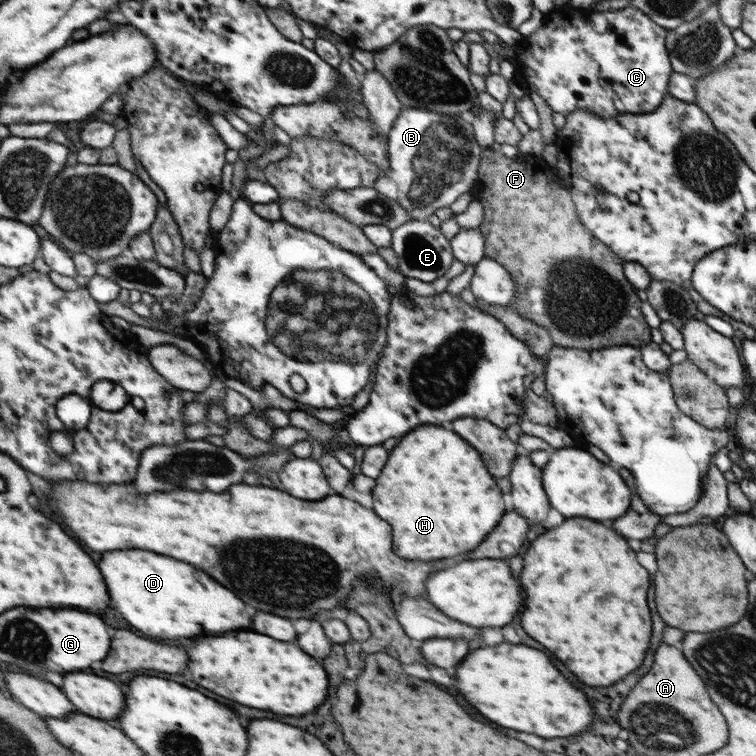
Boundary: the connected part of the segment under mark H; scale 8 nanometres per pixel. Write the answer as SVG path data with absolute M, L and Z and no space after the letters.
M419 426L415 432L403 436L403 440L391 450L391 460L387 460L383 476L375 478L371 495L375 514L381 520L387 520L391 532L395 532L395 556L403 560L441 560L471 552L483 542L485 534L495 528L503 514L499 488L487 474L479 454L459 436L439 426Z

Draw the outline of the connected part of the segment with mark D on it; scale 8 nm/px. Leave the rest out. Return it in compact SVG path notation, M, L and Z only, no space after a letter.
M139 548L115 550L103 554L99 568L107 580L111 604L129 624L145 634L157 638L191 638L249 626L249 614L239 598L201 570L169 556Z

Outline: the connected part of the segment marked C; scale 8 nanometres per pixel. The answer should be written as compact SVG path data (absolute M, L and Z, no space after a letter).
M565 5L555 9L552 8L549 12L543 14L542 25L537 28L537 30L532 32L529 36L519 39L517 43L512 45L513 55L509 61L513 65L515 75L510 81L519 84L526 94L529 94L529 91L537 92L537 94L545 100L551 112L559 112L563 116L577 109L585 109L585 111L589 111L593 113L593 115L599 115L601 117L615 116L621 113L649 113L653 111L655 107L659 106L659 103L663 102L663 98L665 98L667 94L671 71L674 70L671 68L670 54L666 48L667 31L668 28L661 28L661 26L655 24L646 13L629 6L607 12L595 12L588 10L586 7L572 5Z

